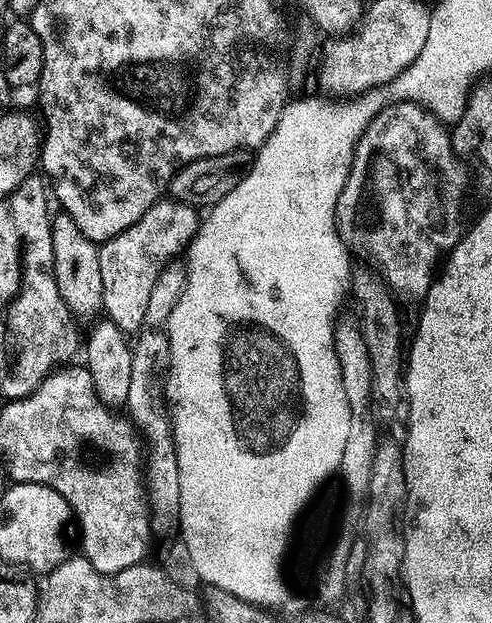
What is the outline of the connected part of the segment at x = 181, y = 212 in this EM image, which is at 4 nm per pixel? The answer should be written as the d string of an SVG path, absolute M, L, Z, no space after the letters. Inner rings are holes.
M161 198L157 200L134 226L122 230L113 240L107 240L99 245L100 265L102 266L102 294L104 295L103 311L107 319L112 320L126 334L139 332L142 322L146 318L146 302L150 302L150 290L154 290L154 282L158 274L173 258L185 251L188 245L196 237L196 231L200 229L201 217L196 216L197 209L191 204L183 204L181 200Z

